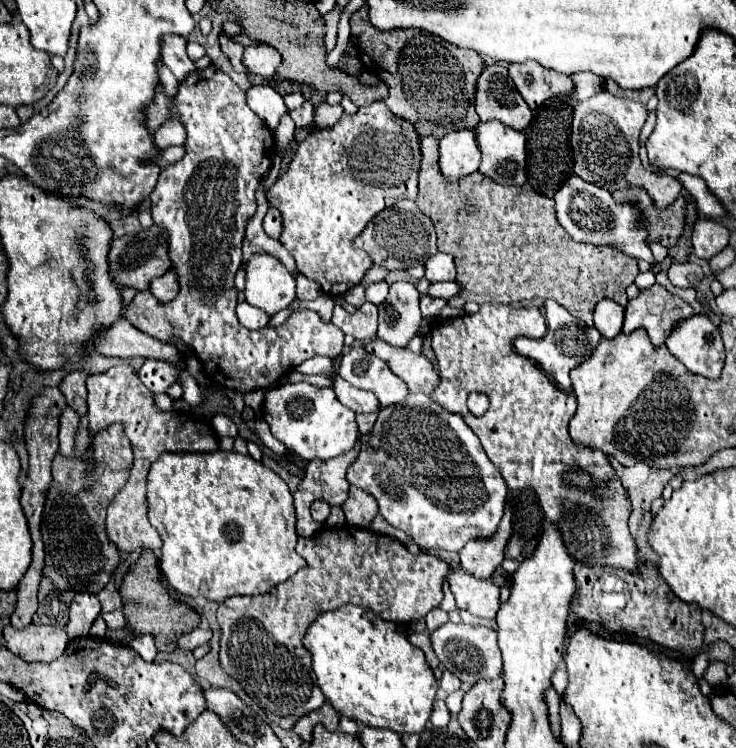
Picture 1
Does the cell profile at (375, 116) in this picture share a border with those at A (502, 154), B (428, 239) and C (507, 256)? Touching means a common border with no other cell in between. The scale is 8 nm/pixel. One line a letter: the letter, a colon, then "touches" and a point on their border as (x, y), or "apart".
A: apart
B: touches (367, 224)
C: touches (420, 168)

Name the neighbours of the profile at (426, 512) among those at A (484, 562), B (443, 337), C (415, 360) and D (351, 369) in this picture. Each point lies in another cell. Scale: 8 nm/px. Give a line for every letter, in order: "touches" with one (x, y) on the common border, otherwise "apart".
A: touches (496, 528)
B: touches (475, 436)
C: touches (420, 392)
D: touches (396, 402)

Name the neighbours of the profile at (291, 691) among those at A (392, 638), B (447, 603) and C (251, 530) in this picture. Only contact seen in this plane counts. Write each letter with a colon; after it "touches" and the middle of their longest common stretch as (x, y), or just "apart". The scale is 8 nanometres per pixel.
A: touches (325, 613)
B: touches (441, 591)
C: touches (279, 583)

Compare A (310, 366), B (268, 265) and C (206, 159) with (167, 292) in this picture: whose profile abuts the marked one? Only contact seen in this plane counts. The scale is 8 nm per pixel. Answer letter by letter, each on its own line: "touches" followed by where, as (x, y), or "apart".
A: apart
B: apart
C: touches (174, 296)

